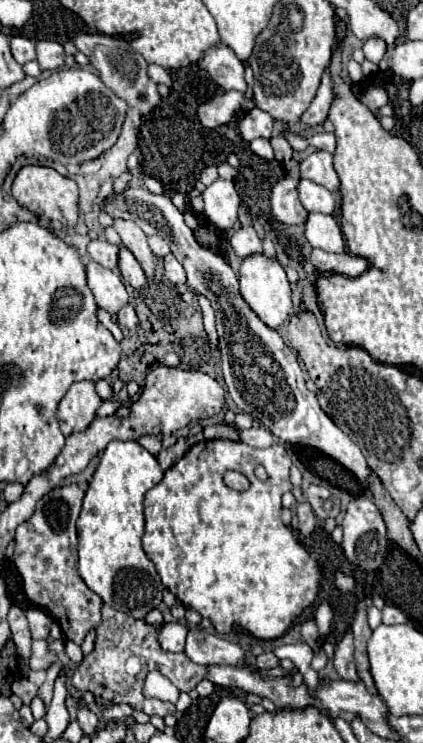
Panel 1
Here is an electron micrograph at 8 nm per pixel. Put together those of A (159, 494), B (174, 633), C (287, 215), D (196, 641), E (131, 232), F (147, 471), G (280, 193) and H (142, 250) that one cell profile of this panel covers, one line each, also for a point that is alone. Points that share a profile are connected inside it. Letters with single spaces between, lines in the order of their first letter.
A
B
C G
D
E H
F

